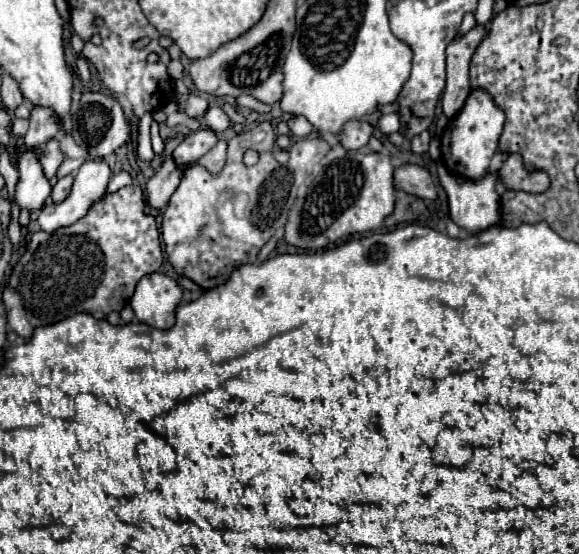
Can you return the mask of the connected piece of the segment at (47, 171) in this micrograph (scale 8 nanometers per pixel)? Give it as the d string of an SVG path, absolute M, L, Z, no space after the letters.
M56 139L48 141L40 151L40 163L42 163L42 169L44 169L44 177L52 179L56 175L58 167L60 167L62 159L64 159L64 155L62 155L62 151L58 147L58 141Z

